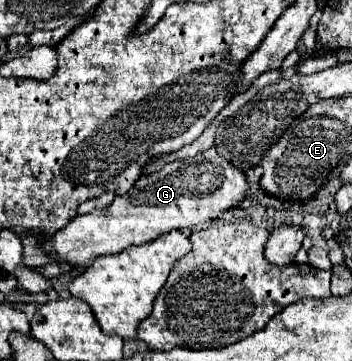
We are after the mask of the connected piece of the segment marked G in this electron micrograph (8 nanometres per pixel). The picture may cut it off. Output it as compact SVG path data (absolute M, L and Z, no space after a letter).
M209 148L193 158L171 162L157 174L143 174L129 192L117 196L105 210L77 214L55 234L39 232L31 236L37 236L37 246L51 260L87 266L97 256L119 254L133 244L151 242L163 234L169 234L171 230L213 222L243 202L247 192L249 184L245 174L221 158L215 148Z

